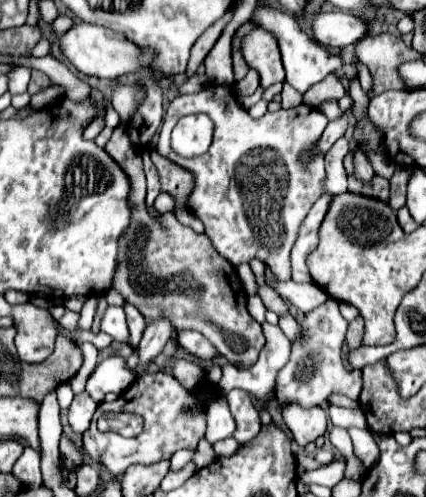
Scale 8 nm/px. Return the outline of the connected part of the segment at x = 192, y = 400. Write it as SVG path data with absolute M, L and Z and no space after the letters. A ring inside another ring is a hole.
M147 373L135 379L135 383L125 389L113 403L101 403L93 415L91 427L83 433L83 451L101 461L113 475L121 477L131 465L151 465L161 459L171 459L179 449L195 449L205 437L205 413L209 403L217 397L211 389L183 389L183 385L171 373ZM105 411L129 411L143 417L143 431L135 439L123 439L117 433L101 433L95 421Z

